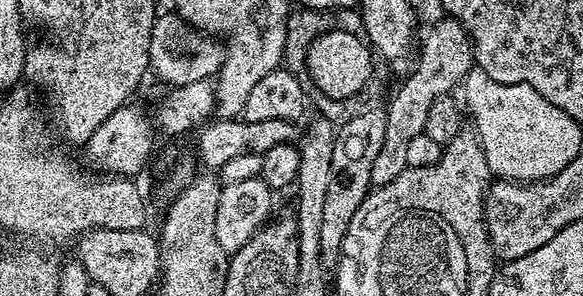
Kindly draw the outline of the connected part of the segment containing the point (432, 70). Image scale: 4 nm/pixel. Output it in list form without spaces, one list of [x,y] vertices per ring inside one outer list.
[[[442,16],[443,18],[439,18],[436,20],[435,23],[432,24],[431,27],[427,30],[427,35],[422,35],[421,41],[418,43],[417,46],[417,54],[419,50],[419,63],[415,66],[415,71],[412,72],[411,75],[408,76],[407,79],[404,80],[403,83],[399,86],[399,91],[396,92],[395,95],[391,98],[391,103],[387,104],[385,106],[386,112],[387,112],[387,119],[385,120],[385,141],[381,143],[381,149],[379,149],[378,155],[375,159],[375,162],[373,163],[373,167],[371,169],[371,185],[372,187],[378,188],[381,186],[384,186],[388,182],[395,180],[397,176],[401,174],[405,169],[408,169],[407,161],[409,160],[409,144],[416,138],[417,136],[421,136],[423,133],[423,129],[425,128],[425,120],[429,116],[429,112],[431,111],[431,105],[433,104],[433,100],[435,98],[446,98],[448,95],[452,93],[451,89],[458,87],[460,83],[462,83],[463,79],[466,78],[467,73],[471,71],[473,68],[473,63],[475,60],[475,52],[471,48],[471,37],[469,36],[469,32],[465,32],[465,28],[463,25],[459,23],[459,21],[456,20],[456,18],[452,18],[450,16]]]

